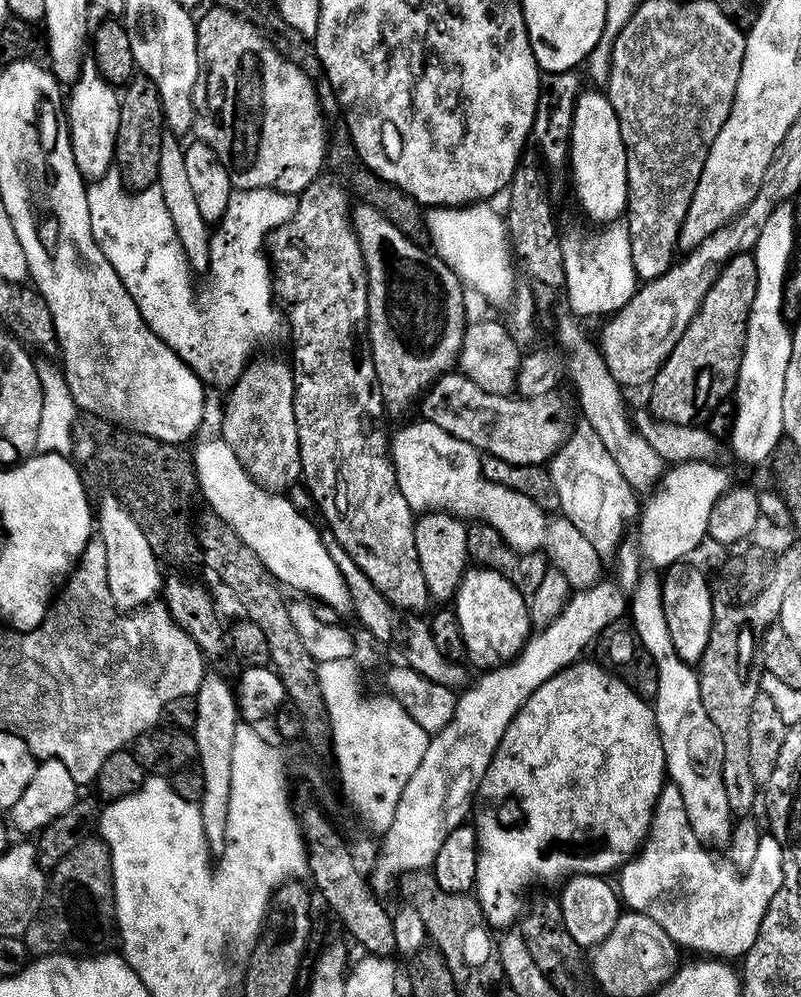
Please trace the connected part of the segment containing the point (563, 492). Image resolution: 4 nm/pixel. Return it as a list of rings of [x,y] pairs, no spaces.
[[[590,422],[583,423],[575,427],[571,439],[548,468],[552,484],[558,492],[561,513],[576,529],[580,527],[580,520],[620,520],[620,528],[629,527],[640,514],[638,494],[620,472],[596,426]]]

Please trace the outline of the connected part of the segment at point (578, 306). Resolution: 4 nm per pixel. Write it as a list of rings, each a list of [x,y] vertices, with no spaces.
[[[614,224],[601,232],[604,233],[595,240],[590,251],[584,250],[578,236],[565,241],[566,293],[570,296],[571,311],[578,316],[594,316],[598,313],[615,315],[632,301],[638,291],[638,277],[633,270],[633,244],[627,229]]]

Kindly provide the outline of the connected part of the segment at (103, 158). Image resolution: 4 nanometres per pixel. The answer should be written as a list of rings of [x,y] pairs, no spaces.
[[[87,61],[72,92],[72,149],[78,162],[78,170],[85,181],[95,182],[108,175],[117,163],[116,143],[120,133],[121,93],[101,75],[95,61]]]

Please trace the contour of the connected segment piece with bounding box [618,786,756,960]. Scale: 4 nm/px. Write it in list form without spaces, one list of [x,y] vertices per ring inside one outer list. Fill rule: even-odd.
[[[675,786],[665,787],[660,801],[656,803],[656,817],[652,819],[652,829],[638,855],[629,860],[619,873],[618,895],[625,905],[656,922],[665,932],[665,937],[677,947],[682,947],[700,954],[713,954],[728,960],[743,959],[754,946],[748,942],[750,934],[756,930],[734,930],[736,946],[714,946],[714,880],[716,880],[716,863],[714,858],[704,852],[705,845],[694,834],[682,794]]]

